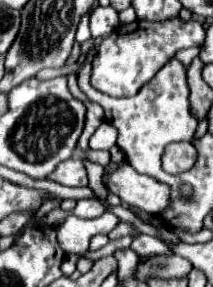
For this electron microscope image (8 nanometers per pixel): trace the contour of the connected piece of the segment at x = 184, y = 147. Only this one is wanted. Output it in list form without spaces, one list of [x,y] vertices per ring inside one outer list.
[[[183,141],[169,143],[163,151],[163,169],[169,174],[179,175],[187,171],[195,163],[195,159],[197,159],[197,151],[191,143],[183,143]]]

